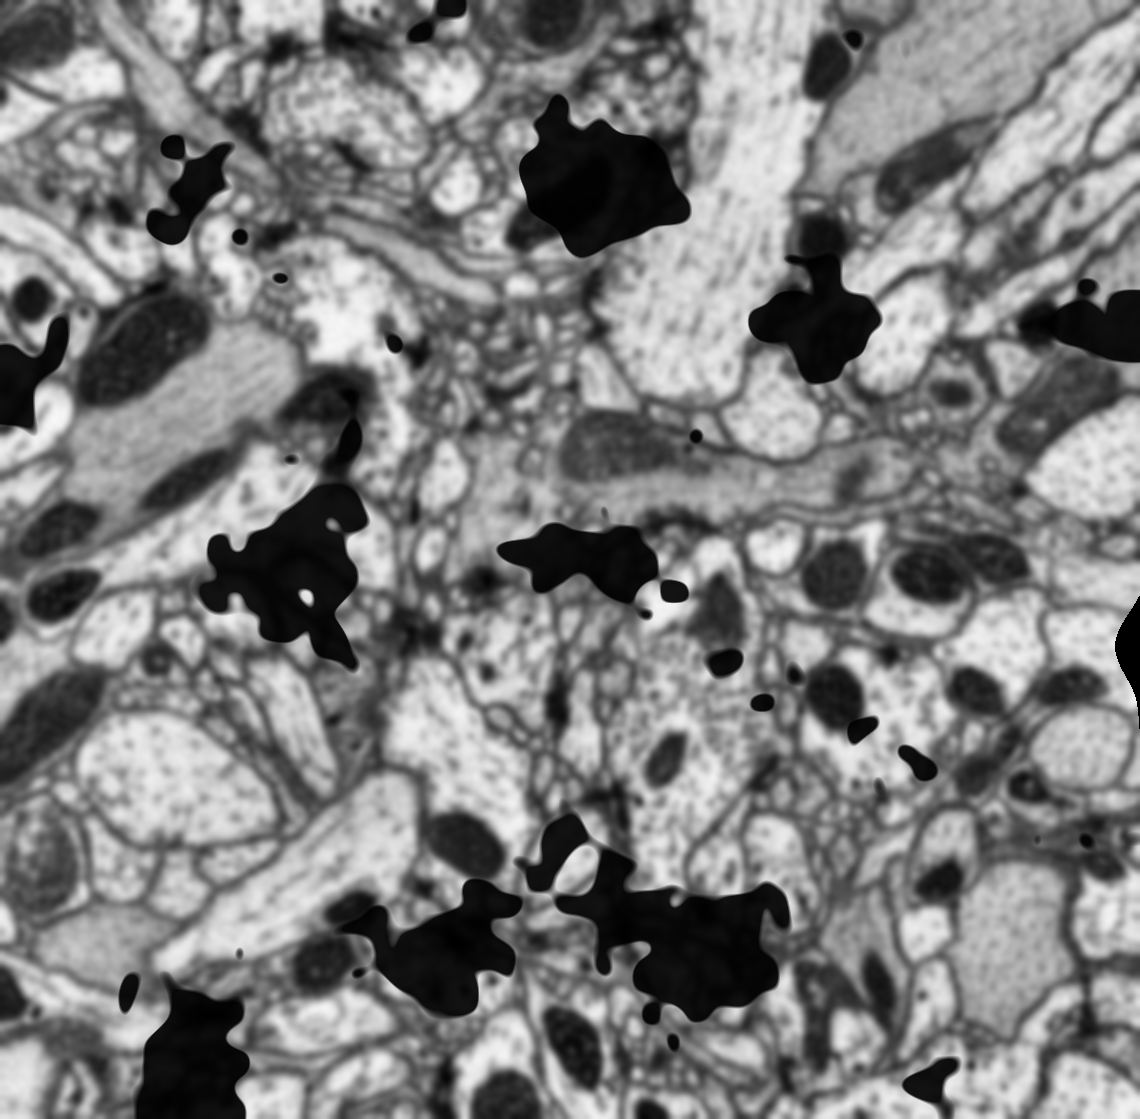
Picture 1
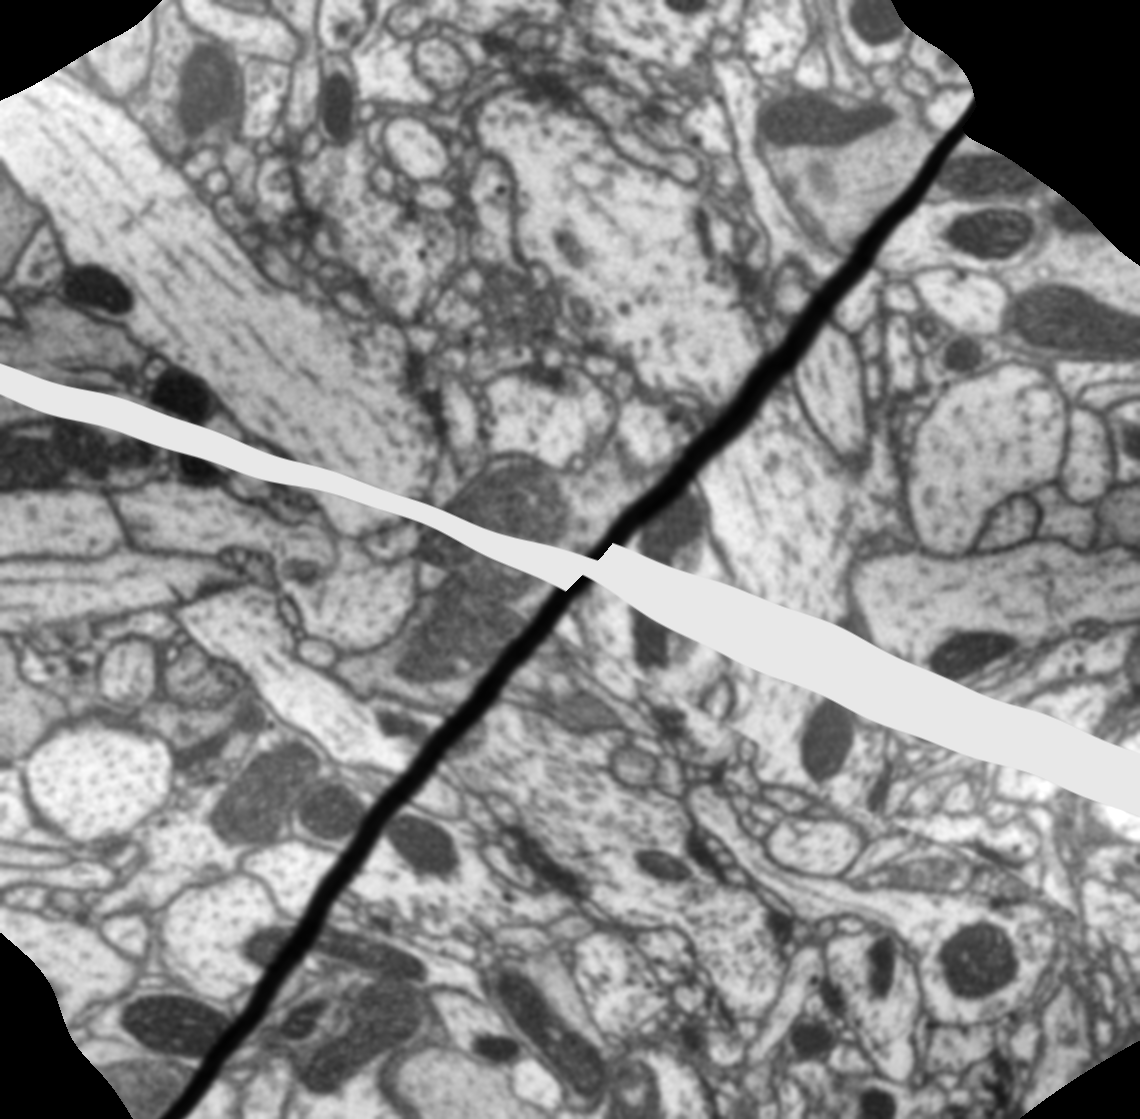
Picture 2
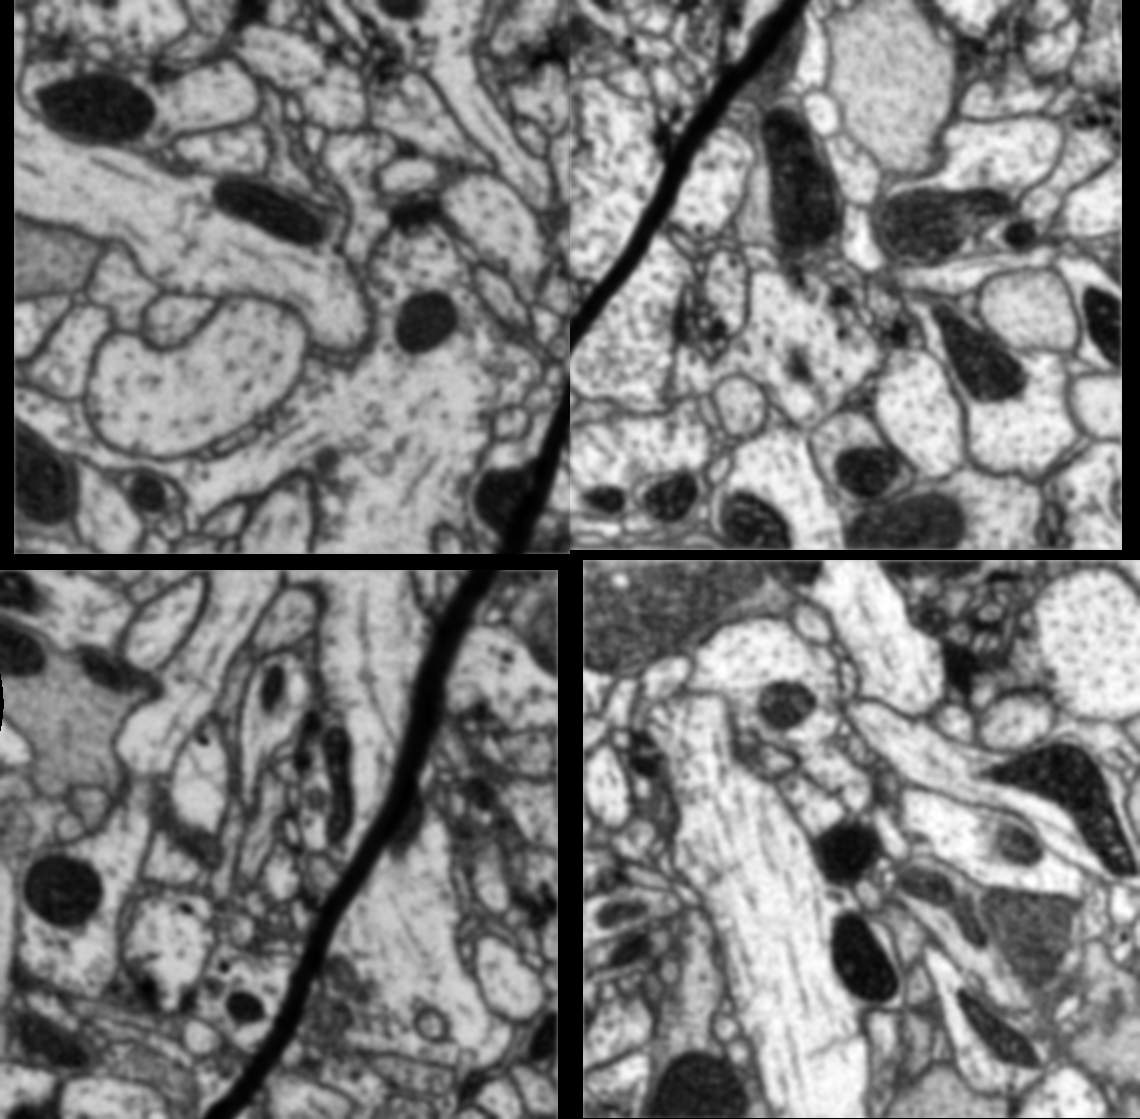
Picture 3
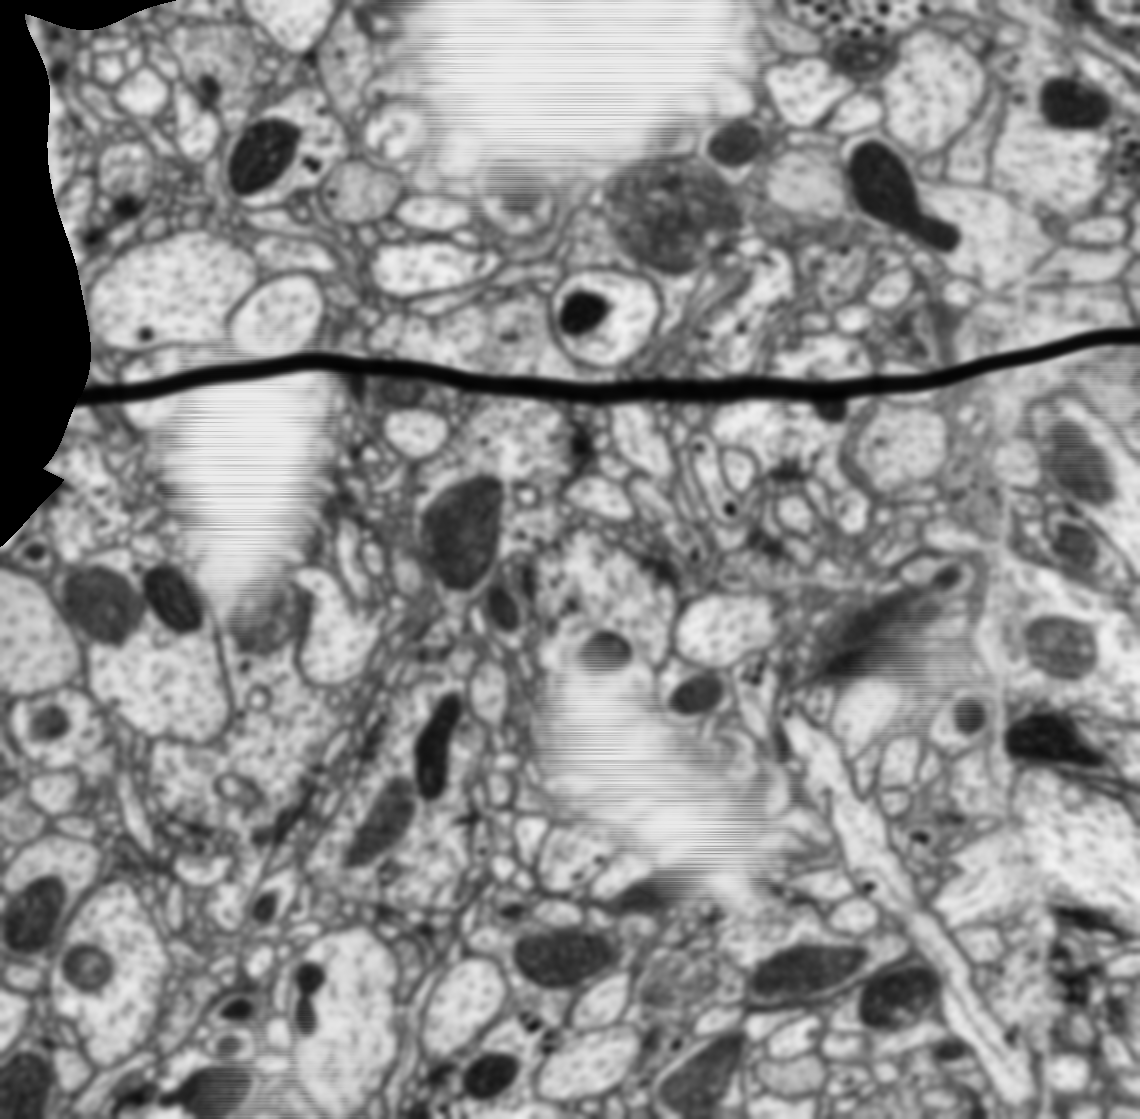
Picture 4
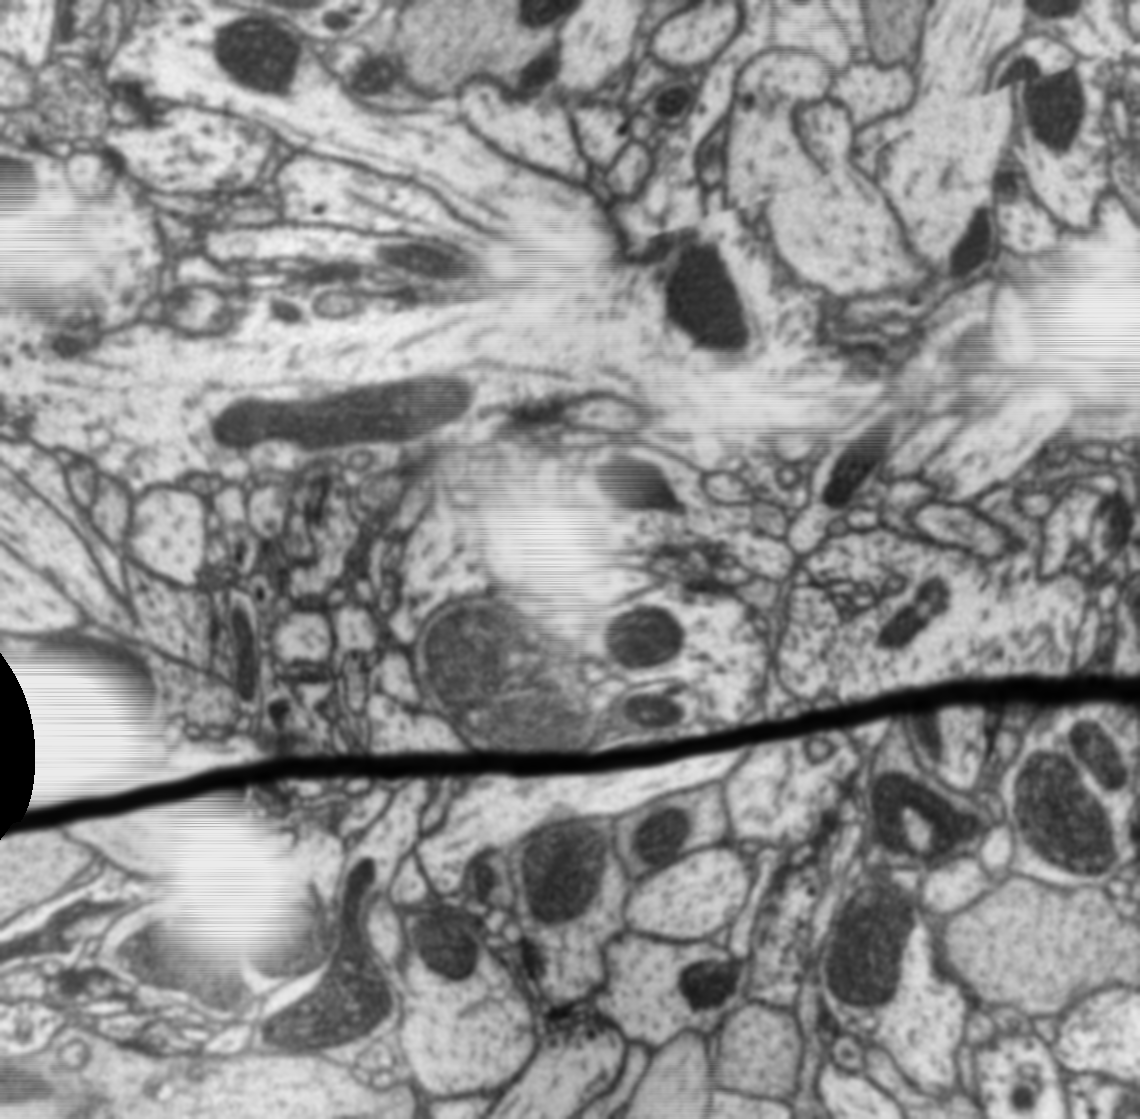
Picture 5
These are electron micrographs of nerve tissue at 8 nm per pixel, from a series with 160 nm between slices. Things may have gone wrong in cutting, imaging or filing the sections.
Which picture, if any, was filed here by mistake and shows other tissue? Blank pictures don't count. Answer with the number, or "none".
4

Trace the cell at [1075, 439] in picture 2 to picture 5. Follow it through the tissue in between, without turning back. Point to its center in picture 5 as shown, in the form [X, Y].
[802, 19]

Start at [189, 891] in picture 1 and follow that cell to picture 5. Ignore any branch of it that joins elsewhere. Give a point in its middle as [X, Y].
[865, 93]

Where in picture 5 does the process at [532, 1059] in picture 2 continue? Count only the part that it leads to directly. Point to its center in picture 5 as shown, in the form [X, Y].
[997, 849]

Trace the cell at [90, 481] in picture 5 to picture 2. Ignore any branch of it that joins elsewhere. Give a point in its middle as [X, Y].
[341, 18]

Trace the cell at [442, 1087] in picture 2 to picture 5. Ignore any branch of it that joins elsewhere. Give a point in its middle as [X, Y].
[1029, 948]

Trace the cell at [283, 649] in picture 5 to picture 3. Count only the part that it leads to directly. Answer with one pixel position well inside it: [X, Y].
[607, 791]

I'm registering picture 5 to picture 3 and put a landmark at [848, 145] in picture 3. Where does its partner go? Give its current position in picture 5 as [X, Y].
[960, 899]

